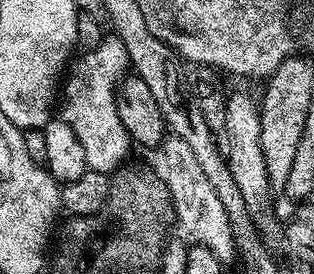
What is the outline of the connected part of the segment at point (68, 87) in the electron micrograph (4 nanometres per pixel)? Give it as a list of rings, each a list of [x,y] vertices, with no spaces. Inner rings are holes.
[[[106,37],[99,47],[79,54],[77,59],[69,68],[60,91],[60,117],[72,125],[76,138],[80,140],[87,168],[113,173],[123,166],[124,161],[129,160],[126,158],[132,148],[130,135],[116,113],[116,92],[128,71],[126,50],[117,37]]]

